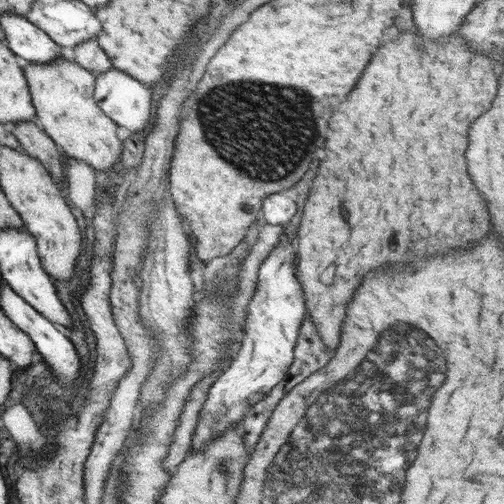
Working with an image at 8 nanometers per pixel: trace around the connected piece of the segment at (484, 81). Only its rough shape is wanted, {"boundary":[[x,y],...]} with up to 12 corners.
{"boundary":[[416,28],[330,118],[295,240],[330,356],[366,272],[490,230],[488,56]]}

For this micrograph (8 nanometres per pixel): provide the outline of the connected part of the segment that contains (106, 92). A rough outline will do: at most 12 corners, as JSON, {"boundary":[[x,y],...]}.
{"boundary":[[116,68],[95,75],[97,105],[118,126],[143,131],[152,90]]}

